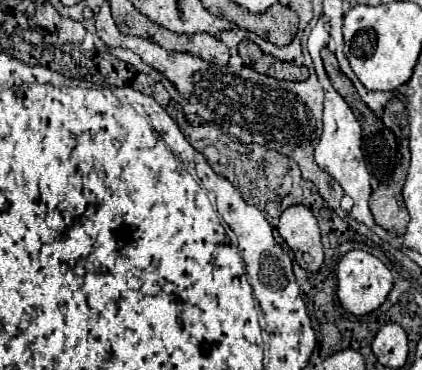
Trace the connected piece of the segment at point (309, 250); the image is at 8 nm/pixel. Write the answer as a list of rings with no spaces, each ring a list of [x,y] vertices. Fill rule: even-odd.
[[[290,206],[282,212],[278,232],[292,248],[296,262],[310,272],[316,272],[324,262],[320,244],[320,228],[316,216],[306,206]]]

